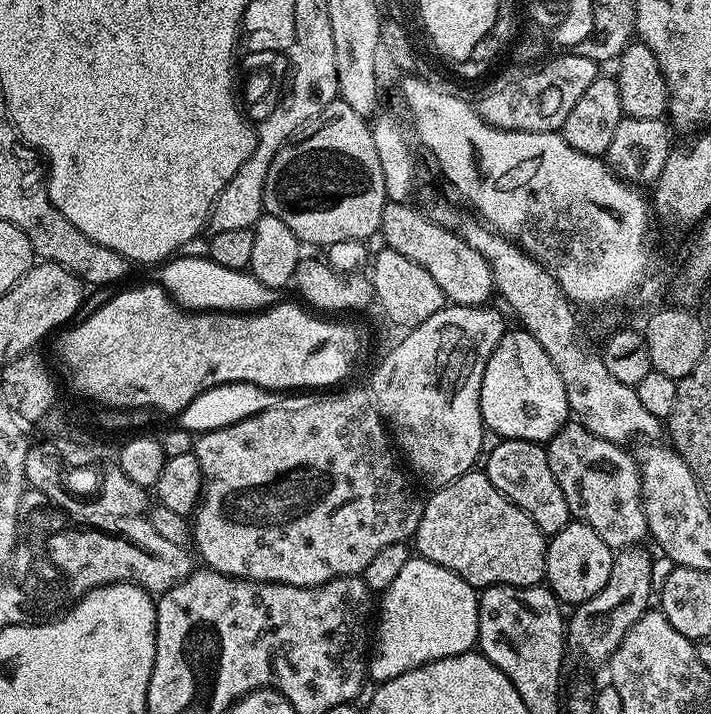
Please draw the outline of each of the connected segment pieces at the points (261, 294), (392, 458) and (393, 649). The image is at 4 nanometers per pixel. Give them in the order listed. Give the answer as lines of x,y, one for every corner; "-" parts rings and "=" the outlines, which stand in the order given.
180,254
166,260
158,269
157,281
162,289
185,311
222,311
247,314
263,311
283,301
281,289
266,286
251,271
219,266
207,256
=
367,387
352,388
349,392
340,392
337,396
328,396
325,400
304,404
301,408
279,406
267,409
244,421
234,422
224,429
204,432
195,437
194,455
198,458
198,466
204,475
204,490
190,524
190,540
193,545
196,543
195,555
200,555
204,559
201,561
207,567
227,576
236,576
239,580
313,588
330,582
336,576
360,576
380,550
386,550
386,546
391,544
411,541
418,530
418,522
422,522
425,501
422,496
420,500
419,494
416,493
416,488
412,485
413,477
406,471
394,447
393,437
386,427
386,421
380,416
380,409
372,401
372,393
=
413,555
407,562
406,566
402,566
402,571
399,572
398,578
394,578
394,582
390,582
390,586
379,597
378,600
378,620
380,616
380,625
375,625
374,628
374,647
370,652
370,659
368,661
368,675
373,681
383,682
390,678
398,678
400,674
406,674
410,670
414,670
423,664
429,664
435,660
442,658
450,658
457,656
463,652
473,651
477,647
480,635
478,634
478,602
480,597
477,589
471,588
470,585
462,578
458,578
458,574
454,574
454,570
446,570
446,566
438,566
438,562
430,562
424,559
423,556

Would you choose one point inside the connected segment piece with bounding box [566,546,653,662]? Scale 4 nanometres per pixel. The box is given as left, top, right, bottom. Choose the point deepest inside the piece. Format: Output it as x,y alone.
596,628

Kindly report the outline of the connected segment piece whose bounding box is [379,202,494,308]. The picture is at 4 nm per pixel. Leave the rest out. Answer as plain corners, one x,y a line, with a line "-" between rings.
389,202
384,205
382,222
380,223
379,235
384,236
383,243
387,247
398,250
398,254
410,258
410,262
418,262
438,286
442,286
442,294
445,301
462,306
478,308
489,303
494,296
492,283
492,271
488,260
474,250
460,237
459,232
452,232
437,224
431,215
419,212
411,208
408,202

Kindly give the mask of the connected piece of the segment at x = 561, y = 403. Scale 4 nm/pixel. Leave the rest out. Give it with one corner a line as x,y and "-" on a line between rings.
505,331
498,346
494,346
494,354
490,354
490,362
486,362
480,387
480,417
484,420
485,429
496,431
503,439
544,444
552,440
554,434
558,434
558,430
562,430
564,425
569,423
566,386
562,382
562,374
554,370
554,362
546,358
546,350
538,346
536,339
529,332
515,331

